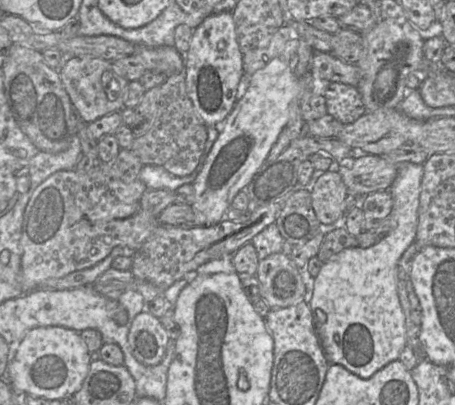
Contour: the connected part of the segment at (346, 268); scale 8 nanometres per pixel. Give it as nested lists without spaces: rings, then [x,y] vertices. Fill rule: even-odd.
[[[405,162],[398,165],[397,176],[389,188],[393,200],[389,217],[394,221],[394,228],[369,248],[347,248],[323,262],[314,278],[313,291],[308,297],[313,326],[316,328],[327,361],[344,367],[363,380],[369,379],[380,369],[399,359],[407,345],[405,318],[397,293],[397,267],[405,250],[415,242],[422,173],[423,164]]]

